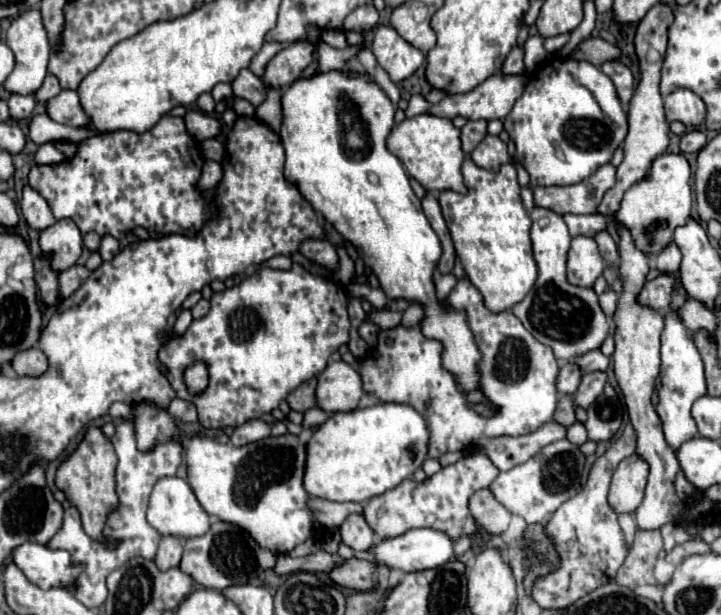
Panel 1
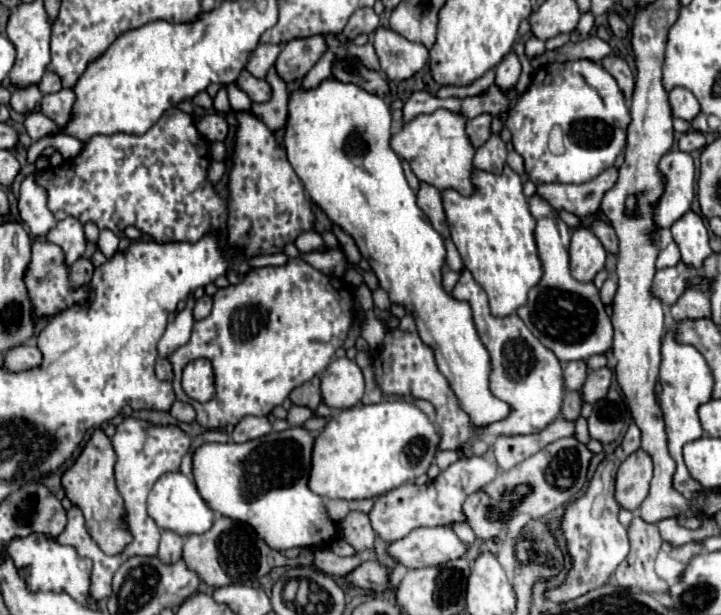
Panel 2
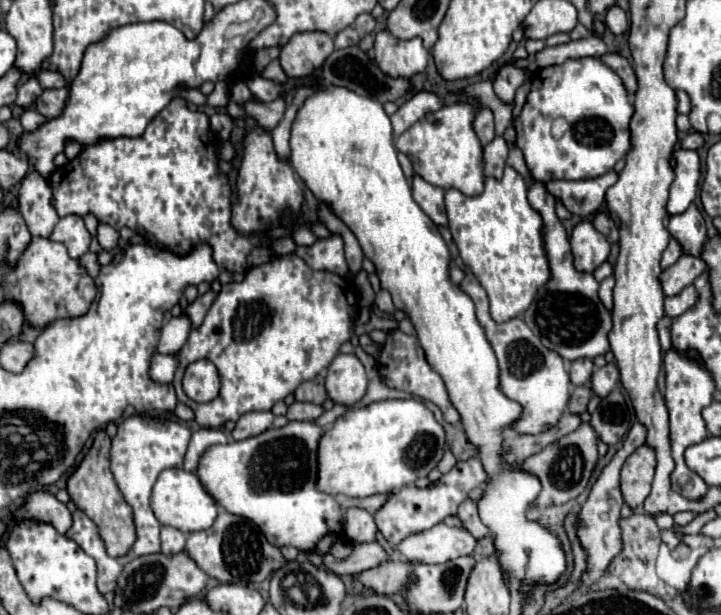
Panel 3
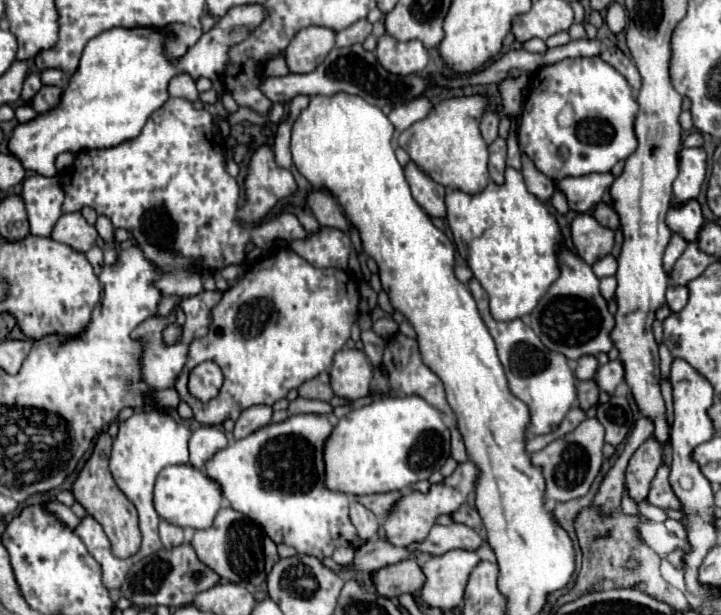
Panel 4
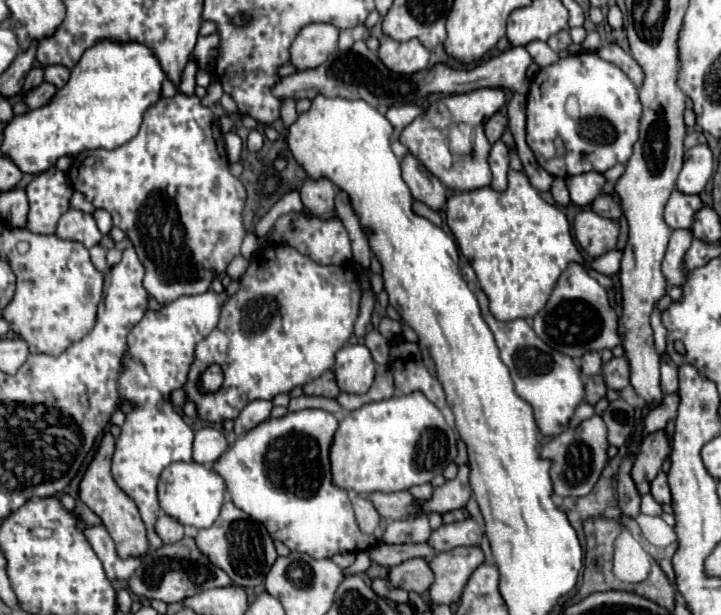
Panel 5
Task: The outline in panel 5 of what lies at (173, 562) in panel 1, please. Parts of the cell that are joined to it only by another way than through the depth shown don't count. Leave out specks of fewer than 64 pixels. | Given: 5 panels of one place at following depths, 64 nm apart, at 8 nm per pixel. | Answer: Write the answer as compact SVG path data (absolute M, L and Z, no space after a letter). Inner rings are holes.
M160 514L154 528L164 544L172 544L172 542L178 542L184 538L184 526L168 514Z

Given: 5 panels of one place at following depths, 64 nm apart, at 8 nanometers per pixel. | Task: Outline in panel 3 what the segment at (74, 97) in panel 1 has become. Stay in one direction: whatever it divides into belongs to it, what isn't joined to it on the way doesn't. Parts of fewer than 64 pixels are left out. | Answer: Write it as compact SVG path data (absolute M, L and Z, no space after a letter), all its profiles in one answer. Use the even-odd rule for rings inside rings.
M52 88L52 90L44 90L40 94L40 100L36 100L36 110L44 116L44 118L56 118L60 116L64 104L68 100L68 88Z

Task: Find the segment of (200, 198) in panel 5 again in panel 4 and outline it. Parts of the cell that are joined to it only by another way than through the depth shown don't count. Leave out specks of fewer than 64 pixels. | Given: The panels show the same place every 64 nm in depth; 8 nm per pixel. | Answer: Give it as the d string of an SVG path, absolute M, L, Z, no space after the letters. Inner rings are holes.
M168 98L156 112L152 112L144 130L136 138L108 150L78 152L74 164L58 172L58 176L66 192L62 210L76 212L82 206L90 206L98 214L108 216L114 228L128 230L144 252L144 258L154 264L160 276L154 286L162 296L200 294L204 290L204 276L200 270L216 272L230 264L242 264L246 258L244 246L250 242L261 249L268 249L274 240L280 238L306 238L306 230L294 214L280 214L252 228L236 222L240 186L236 178L226 172L226 142L220 130L214 128L214 116L204 108L194 108L186 98Z

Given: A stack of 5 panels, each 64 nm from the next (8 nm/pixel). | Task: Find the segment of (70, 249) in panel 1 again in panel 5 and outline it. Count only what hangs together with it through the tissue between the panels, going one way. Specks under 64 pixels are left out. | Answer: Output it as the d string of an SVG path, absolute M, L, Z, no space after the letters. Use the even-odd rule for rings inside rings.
M70 208L58 222L58 230L56 236L64 238L64 240L78 240L82 242L86 248L92 248L100 242L102 234L96 226L96 220L92 218L92 214L86 214L82 210Z

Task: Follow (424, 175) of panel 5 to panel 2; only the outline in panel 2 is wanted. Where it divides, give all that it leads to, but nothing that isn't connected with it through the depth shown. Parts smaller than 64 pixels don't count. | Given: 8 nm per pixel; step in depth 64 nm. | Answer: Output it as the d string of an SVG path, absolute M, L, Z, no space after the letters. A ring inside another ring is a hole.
M420 182L420 188L416 192L416 200L418 206L422 208L422 212L428 216L428 220L432 222L434 230L440 232L444 238L450 236L448 232L448 224L446 224L446 216L444 216L444 208L442 208L442 196L440 190L436 190L434 186Z

